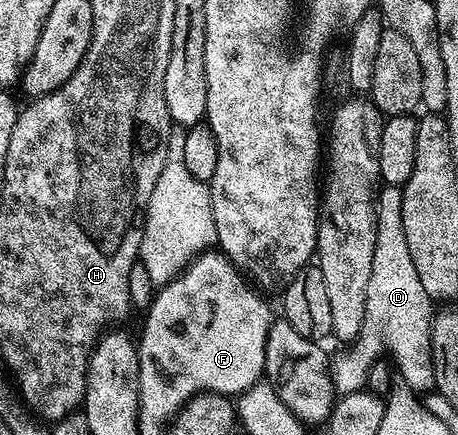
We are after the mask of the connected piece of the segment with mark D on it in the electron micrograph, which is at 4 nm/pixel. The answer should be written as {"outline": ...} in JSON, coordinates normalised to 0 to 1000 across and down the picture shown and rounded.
{"outline":[[[865,428],[828,434],[821,464],[821,545],[817,547],[817,611],[808,621],[808,648],[799,657],[799,703],[795,713],[817,713],[825,731],[843,740],[838,798],[871,871],[889,892],[910,906],[934,906],[952,890],[948,832],[943,830],[943,731],[948,692],[921,660],[904,593],[895,593],[895,566],[886,566],[886,529],[878,529],[878,439]]]}

